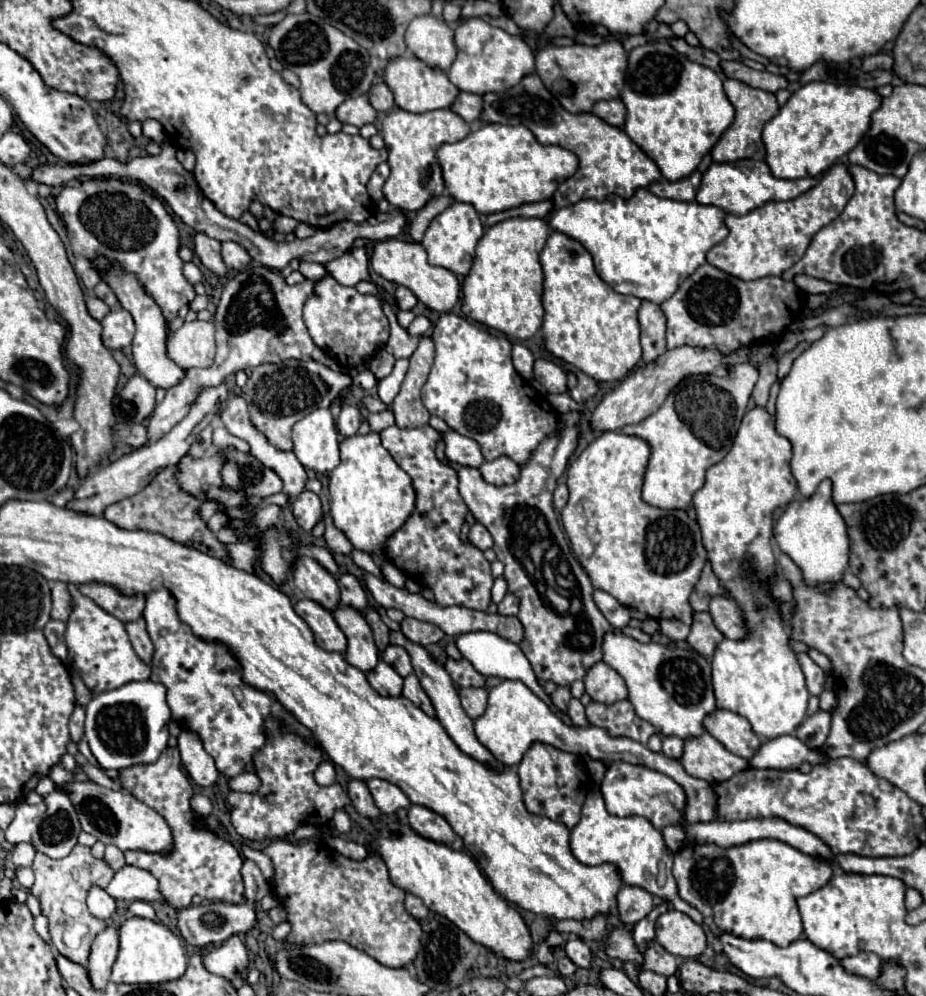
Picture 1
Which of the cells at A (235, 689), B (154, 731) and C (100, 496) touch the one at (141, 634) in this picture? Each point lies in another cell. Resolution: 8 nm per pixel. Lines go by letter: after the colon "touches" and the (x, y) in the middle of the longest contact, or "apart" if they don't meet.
A: touches (150, 639)
B: apart
C: apart

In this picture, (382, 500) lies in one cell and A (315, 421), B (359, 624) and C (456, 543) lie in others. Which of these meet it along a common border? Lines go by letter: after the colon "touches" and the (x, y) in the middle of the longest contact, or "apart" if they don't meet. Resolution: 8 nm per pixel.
A: touches (339, 459)
B: apart
C: touches (412, 487)

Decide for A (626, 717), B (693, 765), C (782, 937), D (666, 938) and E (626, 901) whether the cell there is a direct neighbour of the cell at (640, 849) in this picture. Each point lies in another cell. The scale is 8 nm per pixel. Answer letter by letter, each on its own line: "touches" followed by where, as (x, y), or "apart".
A: apart
B: apart
C: touches (680, 896)
D: touches (686, 915)
E: touches (640, 887)

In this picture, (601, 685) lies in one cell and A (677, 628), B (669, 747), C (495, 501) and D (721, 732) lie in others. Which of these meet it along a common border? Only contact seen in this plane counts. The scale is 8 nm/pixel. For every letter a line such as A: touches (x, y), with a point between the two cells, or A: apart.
A: apart
B: apart
C: touches (590, 668)
D: apart

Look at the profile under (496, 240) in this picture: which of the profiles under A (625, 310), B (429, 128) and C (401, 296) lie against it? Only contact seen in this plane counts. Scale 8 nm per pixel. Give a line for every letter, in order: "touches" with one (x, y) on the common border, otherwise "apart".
A: touches (542, 282)
B: apart
C: apart

